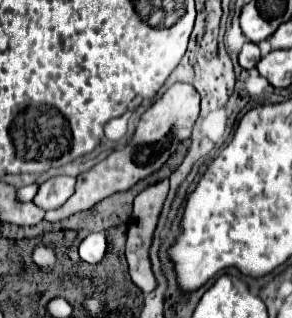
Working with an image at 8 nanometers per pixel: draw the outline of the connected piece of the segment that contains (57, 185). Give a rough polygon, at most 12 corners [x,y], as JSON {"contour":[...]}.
{"contour":[[51,177],[39,185],[33,203],[57,209],[73,195],[75,177]]}

